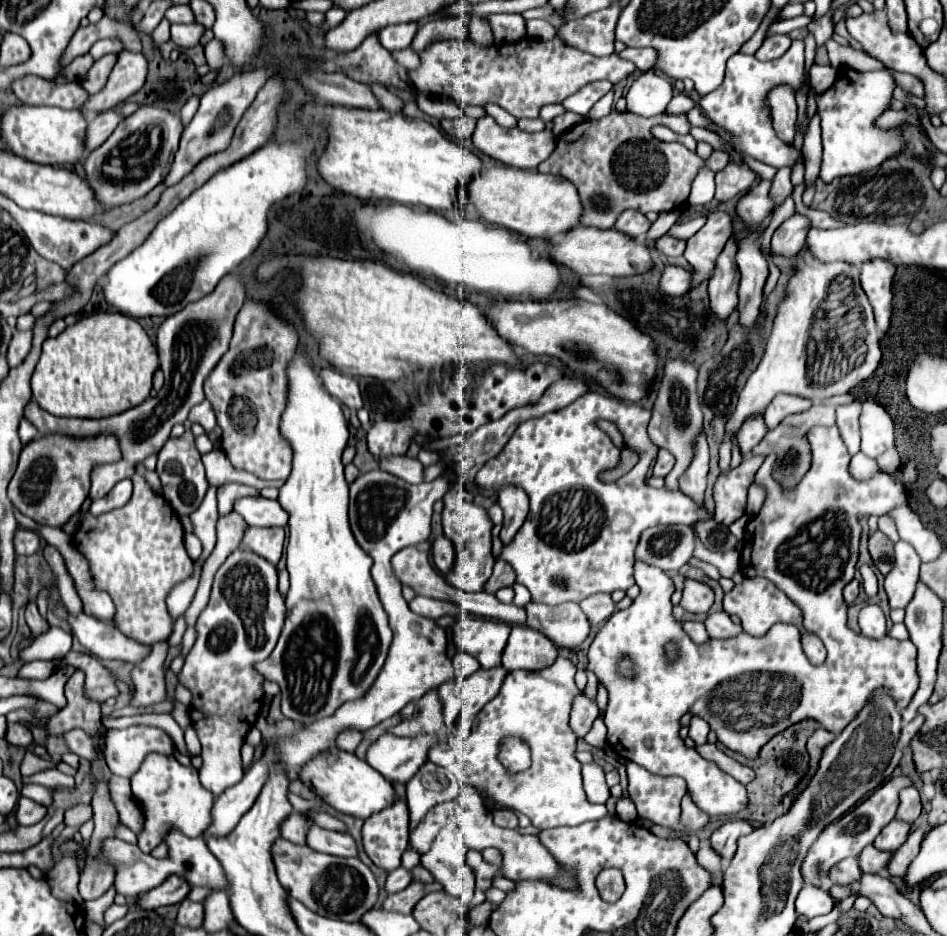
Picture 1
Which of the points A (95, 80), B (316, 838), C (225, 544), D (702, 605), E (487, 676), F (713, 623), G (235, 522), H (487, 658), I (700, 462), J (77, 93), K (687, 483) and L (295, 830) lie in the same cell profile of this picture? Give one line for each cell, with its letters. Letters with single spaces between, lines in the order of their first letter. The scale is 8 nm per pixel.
A
B
C G
D
E
F
H
I K
J
L

